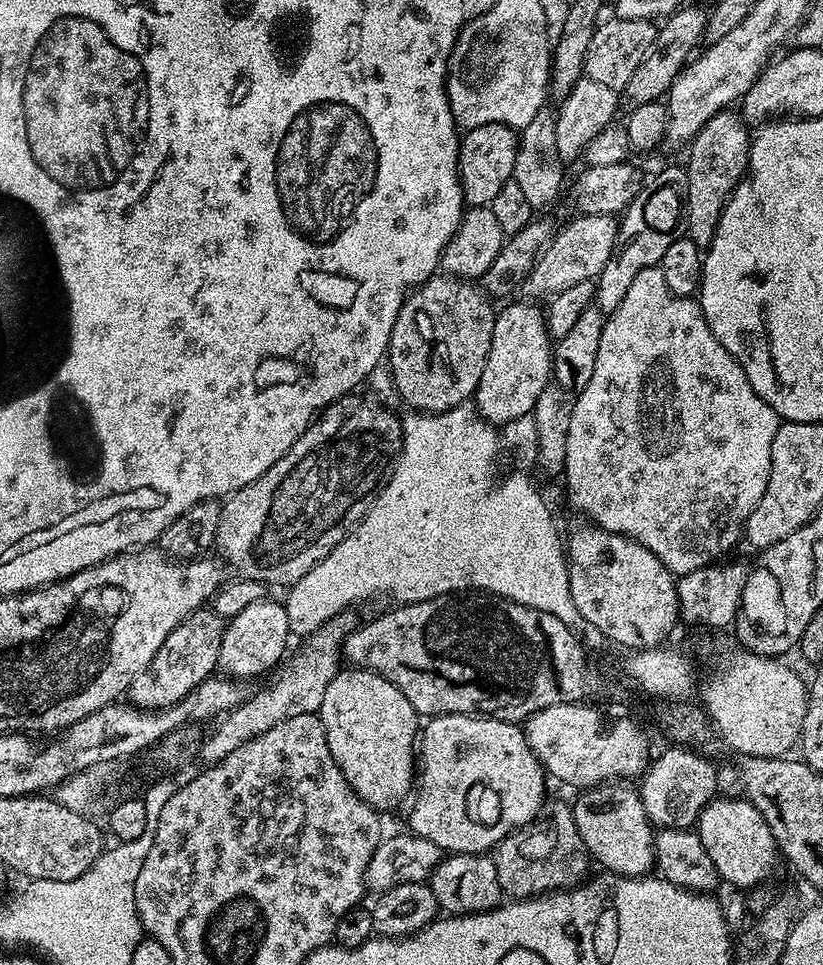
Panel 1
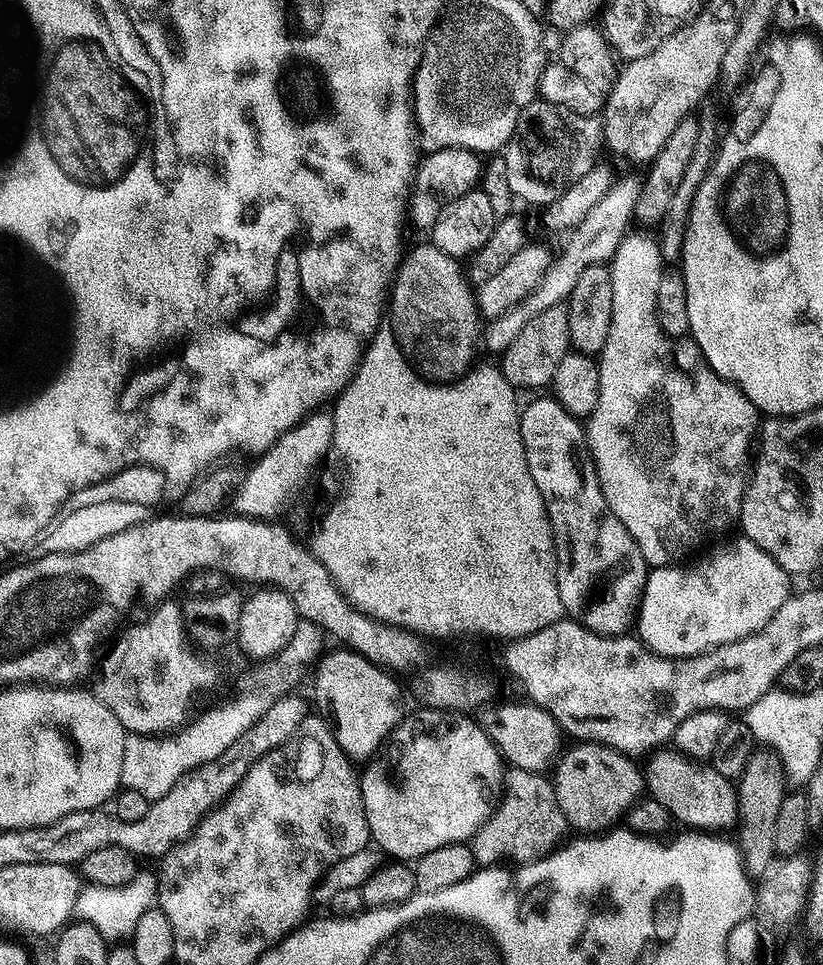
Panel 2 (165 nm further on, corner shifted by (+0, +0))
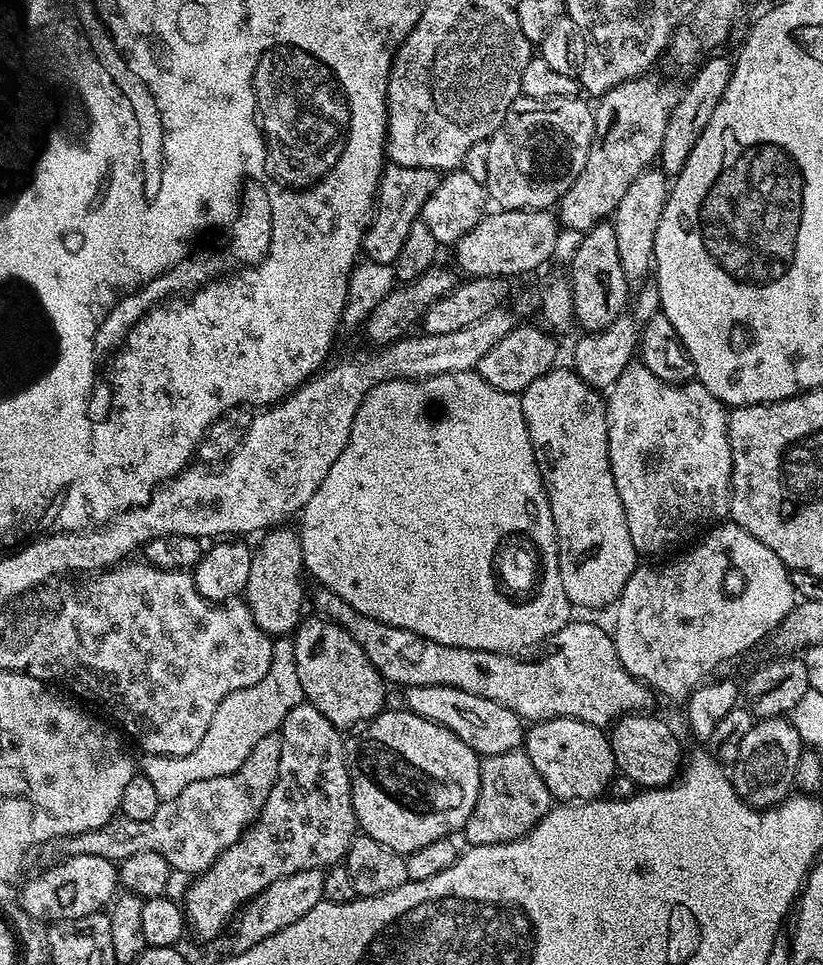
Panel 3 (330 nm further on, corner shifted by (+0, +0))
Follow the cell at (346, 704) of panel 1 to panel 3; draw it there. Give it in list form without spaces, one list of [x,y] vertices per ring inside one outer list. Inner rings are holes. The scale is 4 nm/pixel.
[[[327,618],[305,619],[294,633],[292,653],[298,662],[298,682],[304,691],[307,703],[313,704],[336,728],[347,730],[355,729],[365,722],[372,720],[376,715],[385,711],[384,688],[386,681],[380,671],[362,654],[362,646],[350,638],[350,634],[342,626],[332,623]]]

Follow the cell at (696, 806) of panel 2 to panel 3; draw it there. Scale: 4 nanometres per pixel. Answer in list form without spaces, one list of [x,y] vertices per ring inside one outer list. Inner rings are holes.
[[[629,714],[627,716],[620,717],[620,719],[617,720],[615,724],[611,725],[610,739],[612,742],[612,753],[614,754],[614,762],[616,763],[619,775],[625,776],[626,778],[630,778],[641,789],[647,790],[650,788],[666,788],[669,784],[673,783],[673,781],[677,779],[678,773],[681,771],[682,768],[682,760],[680,764],[680,740],[678,737],[676,737],[675,730],[672,729],[666,721],[659,720],[659,718],[656,716],[648,715],[649,714]]]

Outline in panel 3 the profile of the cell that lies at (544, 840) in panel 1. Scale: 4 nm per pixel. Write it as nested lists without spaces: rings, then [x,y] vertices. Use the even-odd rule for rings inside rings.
[[[517,750],[506,754],[485,756],[480,762],[480,792],[476,795],[470,818],[463,826],[462,836],[465,836],[469,840],[467,843],[472,846],[514,842],[530,830],[534,830],[534,826],[538,826],[538,822],[542,822],[542,818],[546,818],[546,814],[553,806],[552,795],[546,782],[542,782],[542,774],[538,774],[538,770],[534,770],[534,762],[530,762],[530,758],[524,751]]]

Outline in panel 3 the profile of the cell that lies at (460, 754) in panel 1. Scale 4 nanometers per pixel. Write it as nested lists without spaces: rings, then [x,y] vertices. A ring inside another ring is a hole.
[[[407,710],[382,711],[352,735],[356,734],[347,737],[344,760],[348,764],[356,822],[363,835],[382,842],[382,846],[390,846],[390,850],[407,854],[463,829],[480,792],[481,757],[462,738]]]

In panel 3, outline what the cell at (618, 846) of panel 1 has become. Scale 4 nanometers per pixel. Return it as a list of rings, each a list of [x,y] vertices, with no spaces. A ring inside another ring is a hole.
[[[578,718],[537,720],[524,733],[522,751],[534,762],[534,770],[542,774],[553,801],[587,802],[599,800],[605,793],[614,800],[629,800],[638,791],[634,781],[617,774],[609,733],[590,722]],[[607,788],[608,792],[604,792]]]

